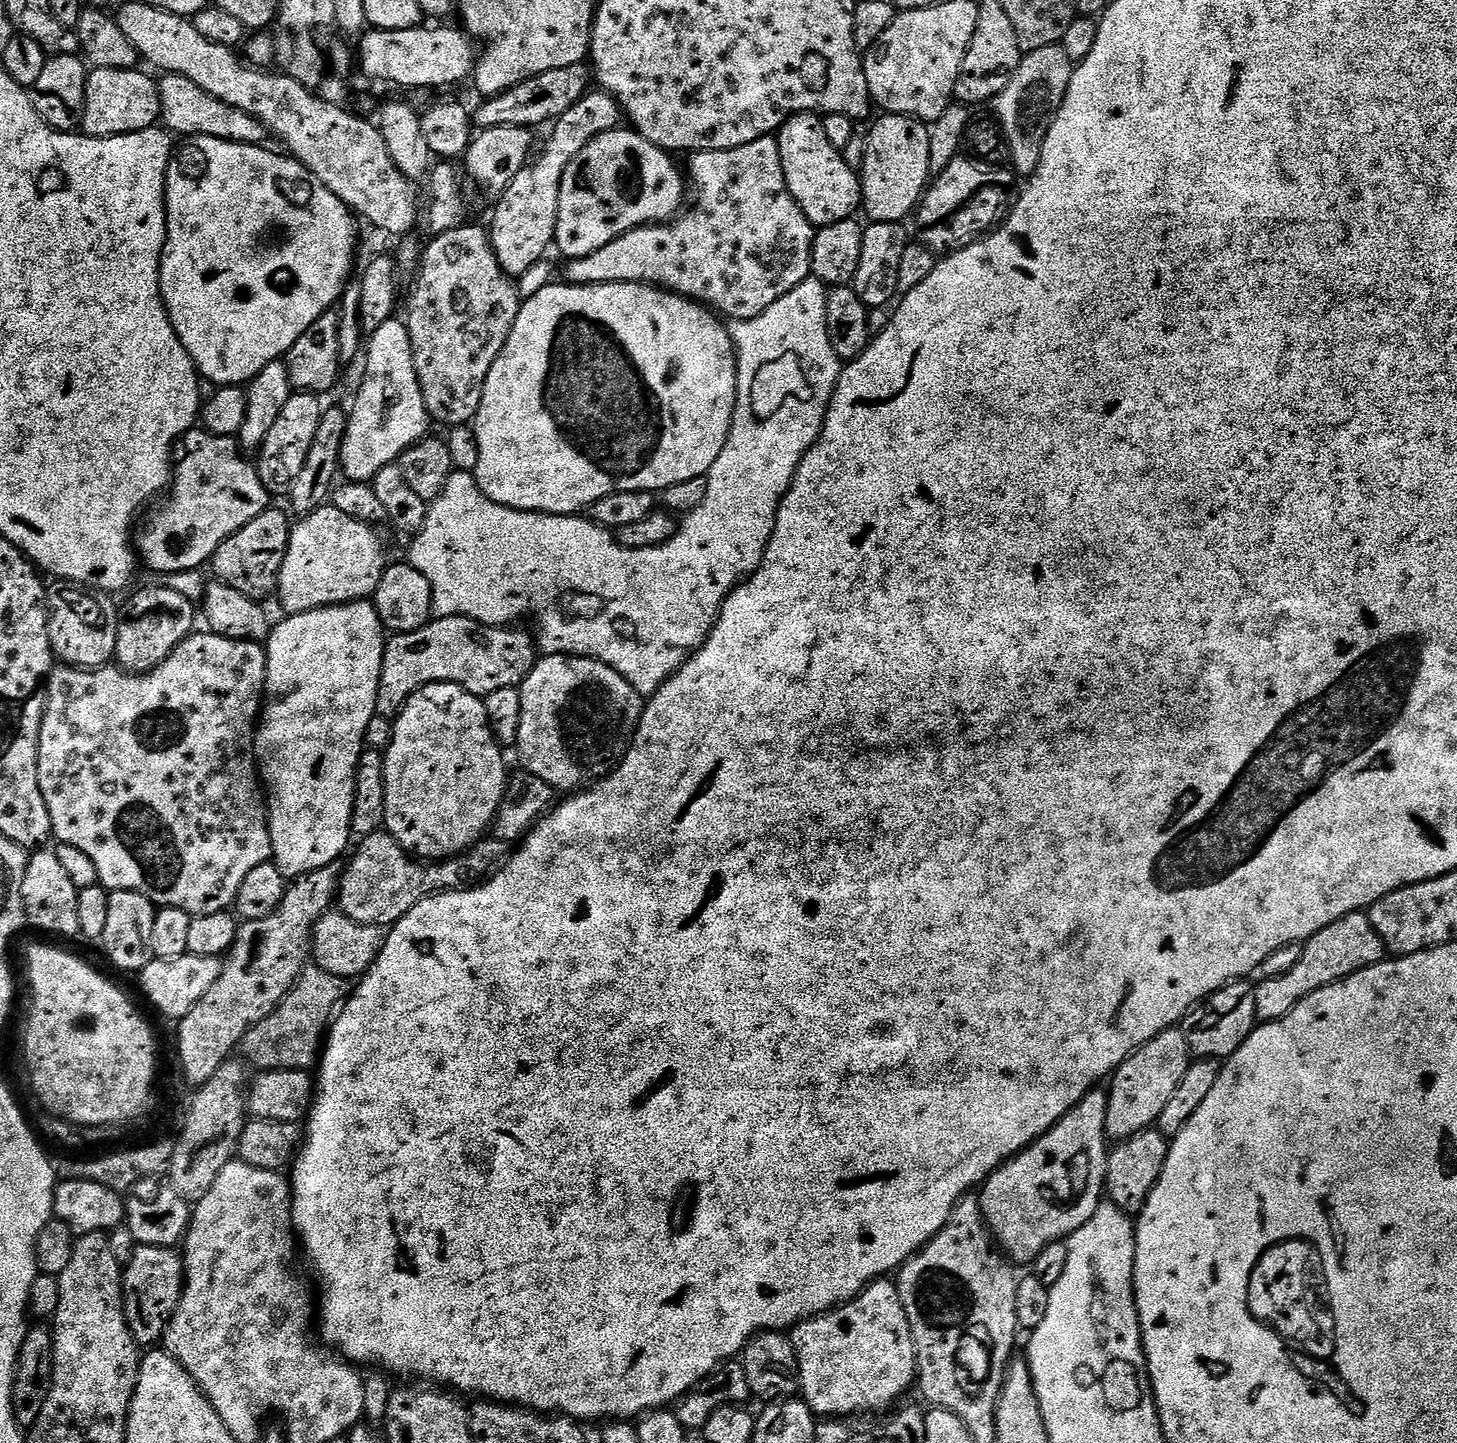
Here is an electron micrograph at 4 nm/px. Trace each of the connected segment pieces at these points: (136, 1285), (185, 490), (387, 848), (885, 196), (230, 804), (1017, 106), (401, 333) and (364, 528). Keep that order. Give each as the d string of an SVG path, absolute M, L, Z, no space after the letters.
M139 1245L136 1252L123 1265L124 1313L130 1326L130 1334L137 1345L156 1346L164 1336L168 1323L180 1311L180 1299L184 1293L184 1257L176 1248Z
M193 430L183 437L184 457L175 461L170 491L144 524L137 523L134 528L134 551L143 567L145 564L152 572L192 572L203 564L205 567L230 534L242 530L246 522L254 522L258 514L270 507L269 485L260 477L259 467L244 457L240 442L235 436L216 436L203 430Z
M381 830L363 837L360 844L351 853L352 861L343 865L340 882L338 885L338 908L344 915L354 922L374 926L381 930L387 929L393 924L403 921L404 915L418 902L422 902L428 896L434 896L438 892L463 892L466 888L474 888L477 884L484 883L503 865L509 855L507 848L500 840L485 838L476 841L471 848L459 852L457 856L450 856L446 860L435 862L421 862L417 857L407 852L387 830Z
M884 114L881 120L866 132L868 145L866 158L860 176L862 189L862 212L869 217L869 221L881 224L890 222L899 224L907 221L915 213L929 183L930 183L930 134L928 124L912 119L911 116L893 116Z
M207 630L200 631L187 636L158 667L149 672L125 672L119 666L91 670L53 667L46 681L44 717L38 734L38 786L42 790L42 798L46 798L46 810L50 810L53 837L59 843L83 850L98 869L103 887L113 892L137 892L160 908L186 910L193 918L229 911L235 905L238 890L242 890L242 881L250 870L272 860L266 792L256 763L256 730L266 700L268 653L251 640L231 640Z
M1060 44L1025 52L1021 55L1018 70L1014 70L1006 90L996 95L994 107L1000 115L998 123L1004 140L1008 143L1011 171L1015 172L1017 177L1027 178L1036 173L1036 167L1042 158L1046 134L1066 98L1066 90L1070 90L1073 67L1074 61Z
M400 318L382 322L382 326L367 337L366 356L367 352L364 381L350 407L340 455L340 472L348 475L345 477L352 482L370 482L382 466L397 463L403 452L430 432L430 417L414 366L414 350L407 323Z
M331 506L315 508L308 516L301 516L293 523L286 558L280 571L278 597L288 616L297 616L303 612L313 612L319 608L329 608L335 604L352 604L356 600L368 600L375 597L376 587L386 567L384 544L375 527L363 524L342 510Z

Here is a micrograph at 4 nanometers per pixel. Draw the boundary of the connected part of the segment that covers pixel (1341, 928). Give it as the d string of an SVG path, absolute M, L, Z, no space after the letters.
M1352 912L1338 922L1320 929L1308 937L1303 948L1304 953L1301 954L1300 961L1289 972L1272 976L1269 980L1255 985L1254 1006L1257 1021L1284 1019L1310 994L1337 984L1339 980L1353 976L1358 970L1368 968L1371 964L1378 964L1386 956L1382 938L1376 933L1374 926L1370 926L1370 918L1364 912Z

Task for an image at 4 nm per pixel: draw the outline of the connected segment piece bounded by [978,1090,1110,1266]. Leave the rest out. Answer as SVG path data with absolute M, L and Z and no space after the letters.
M1093 1090L1086 1093L1082 1102L1075 1104L1049 1132L1042 1134L1030 1147L990 1173L979 1189L980 1209L988 1224L988 1231L1013 1265L1031 1265L1038 1254L1050 1246L1050 1242L1067 1241L1079 1228L1086 1226L1090 1218L1094 1218L1094 1210L1098 1210L1106 1196L1110 1151L1110 1137L1106 1130L1107 1113L1107 1091Z

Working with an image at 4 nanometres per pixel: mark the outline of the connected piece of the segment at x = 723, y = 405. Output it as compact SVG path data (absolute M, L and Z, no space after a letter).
M551 282L544 289L538 291L533 297L525 299L520 306L520 313L510 330L510 338L506 338L506 346L502 346L502 354L490 366L490 374L484 383L484 393L480 409L476 411L474 429L476 428L476 469L474 475L476 486L480 488L482 494L486 494L494 502L498 502L507 508L517 508L523 512L545 512L555 516L574 516L591 509L598 498L606 498L606 494L615 492L633 492L634 490L646 490L657 494L670 486L678 486L678 482L690 482L690 478L699 476L707 477L712 471L714 462L718 462L718 454L728 441L730 426L734 418L736 409L736 350L732 342L732 337L728 335L728 329L709 309L703 304L697 304L695 300L690 300L686 296L677 296L671 290L665 290L659 286L649 286L647 284L570 284L567 282Z

